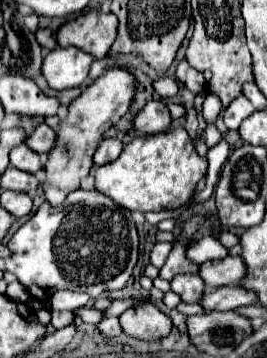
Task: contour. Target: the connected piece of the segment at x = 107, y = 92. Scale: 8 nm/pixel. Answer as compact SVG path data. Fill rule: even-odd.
M114 68L102 74L98 80L94 80L68 106L68 114L60 122L56 142L48 152L48 160L44 164L46 180L42 182L42 190L50 206L60 206L72 190L80 188L80 180L86 178L92 168L92 156L104 132L112 128L128 112L134 98L134 86L136 86L136 78L128 70Z

